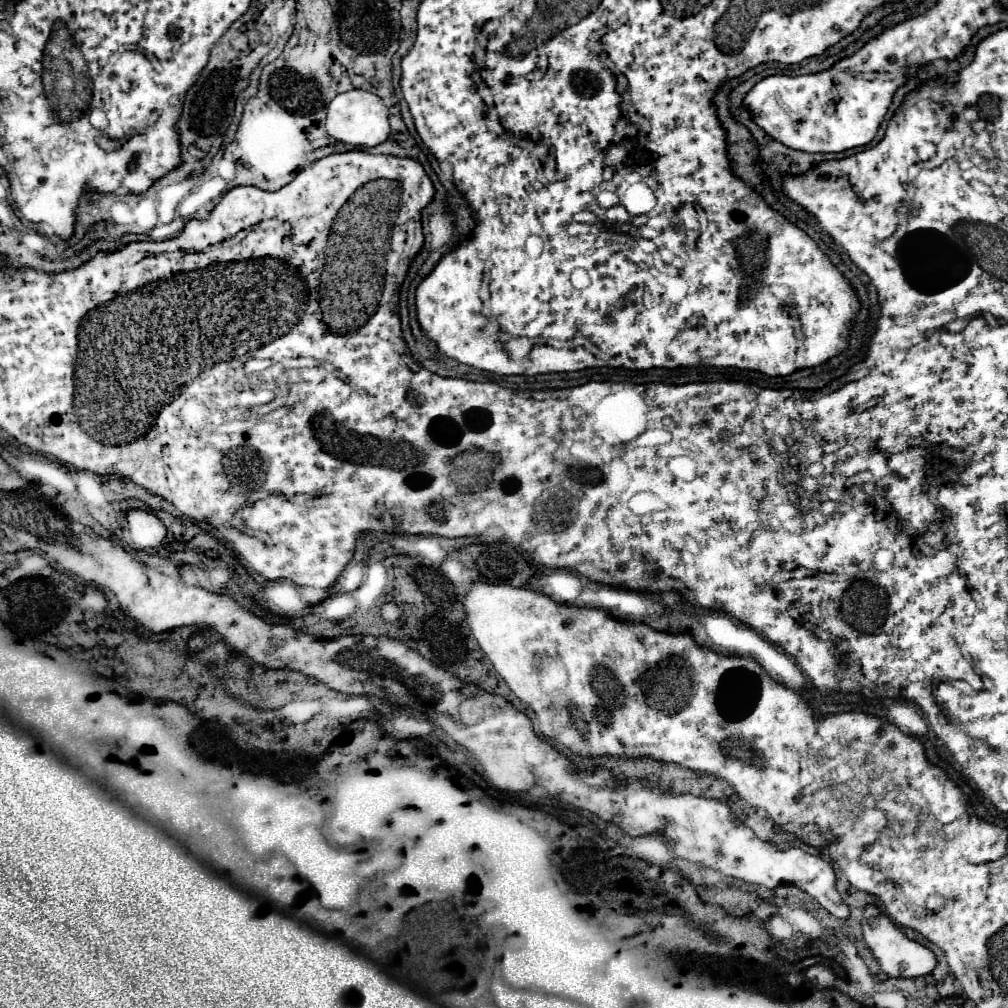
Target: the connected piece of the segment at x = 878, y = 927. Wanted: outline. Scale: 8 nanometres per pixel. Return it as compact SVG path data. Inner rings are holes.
M868 906L864 910L864 918L867 926L866 929L862 929L864 942L872 950L874 958L880 964L880 968L888 976L894 976L894 978L918 978L918 976L926 976L926 974L930 974L934 970L934 966L936 966L934 954L926 946L906 938L900 932L900 928L896 924L892 924L892 920L880 908Z

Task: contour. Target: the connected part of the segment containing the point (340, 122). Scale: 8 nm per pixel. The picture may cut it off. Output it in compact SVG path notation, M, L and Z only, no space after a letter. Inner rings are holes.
M356 90L356 92L344 92L338 94L330 104L328 104L328 118L326 118L326 132L344 144L352 146L378 146L382 144L388 134L390 134L390 124L388 124L388 108L386 104L372 92Z

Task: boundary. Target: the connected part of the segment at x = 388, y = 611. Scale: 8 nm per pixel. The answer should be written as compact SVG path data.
M386 602L386 604L382 604L380 614L382 614L384 622L398 622L402 618L402 608L396 602Z

